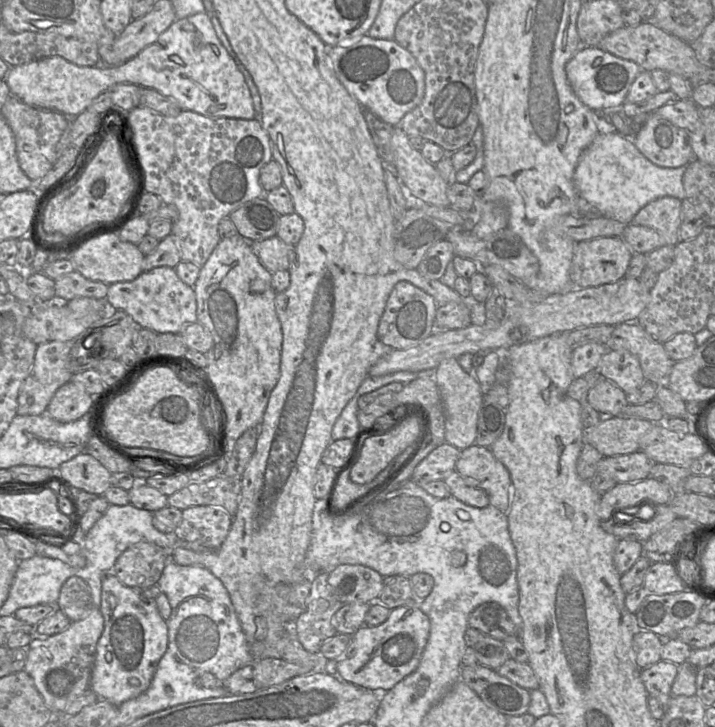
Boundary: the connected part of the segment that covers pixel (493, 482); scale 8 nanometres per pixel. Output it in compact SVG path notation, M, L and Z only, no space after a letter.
M471 445L461 451L455 470L474 479L489 497L490 506L507 513L511 505L513 484L507 468L488 447Z

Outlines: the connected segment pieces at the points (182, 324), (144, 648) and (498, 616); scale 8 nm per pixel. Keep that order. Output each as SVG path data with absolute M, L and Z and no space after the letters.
M160 266L142 272L129 281L112 283L105 298L110 309L123 310L140 327L156 333L181 333L197 322L197 301L194 288L185 284L172 267Z
M107 573L102 581L100 612L104 618L104 630L96 646L96 657L90 679L92 689L99 699L120 706L127 700L145 692L153 679L158 663L168 647L168 627L152 598L153 587L132 588L123 584L116 576Z
M496 602L479 605L470 614L468 626L501 641L509 636L519 636L517 626L509 618L505 609Z

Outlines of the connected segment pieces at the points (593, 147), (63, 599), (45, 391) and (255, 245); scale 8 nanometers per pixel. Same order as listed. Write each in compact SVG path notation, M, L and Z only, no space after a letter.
M616 130L598 134L582 152L573 182L579 196L601 215L628 225L641 208L655 199L672 196L683 201L686 193L682 178L686 167L665 168L653 164L637 149L632 138Z
M72 576L62 586L55 609L63 612L71 622L86 618L93 608L91 590L80 577Z
M75 338L69 341L49 341L38 344L33 366L19 391L17 415L41 415L46 413L46 409L56 391L71 381L73 377L73 373L67 369L67 356L74 343Z
M277 236L250 243L254 254L271 273L290 268L293 261L294 245L285 243Z

